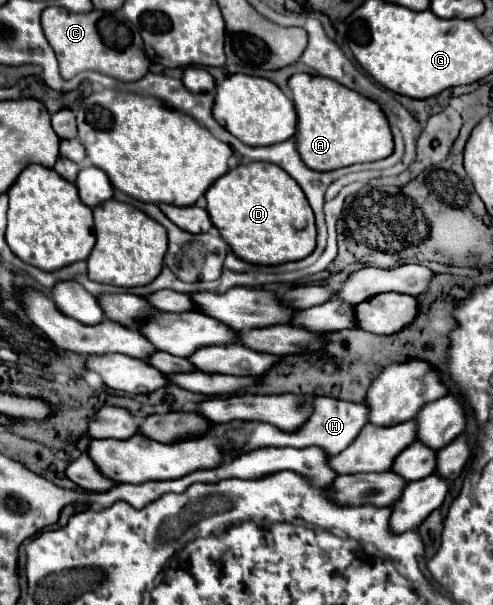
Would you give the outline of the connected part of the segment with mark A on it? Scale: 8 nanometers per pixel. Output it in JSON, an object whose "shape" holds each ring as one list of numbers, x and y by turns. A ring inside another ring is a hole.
{"shape":[[296,73,290,77,288,85,298,115,298,153,306,167,314,171,334,171,392,155,392,133,380,105,320,75]]}

